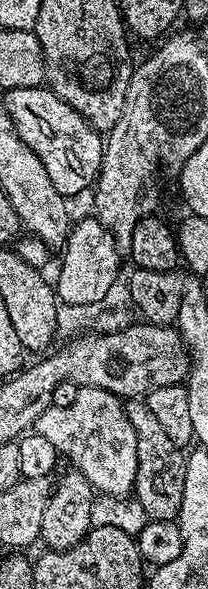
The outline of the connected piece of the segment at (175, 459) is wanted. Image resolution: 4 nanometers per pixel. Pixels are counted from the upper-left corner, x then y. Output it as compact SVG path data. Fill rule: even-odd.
M134 398L125 403L126 414L136 432L138 466L133 497L142 504L151 520L176 520L180 515L186 478L187 455L181 445L171 441L145 401Z

